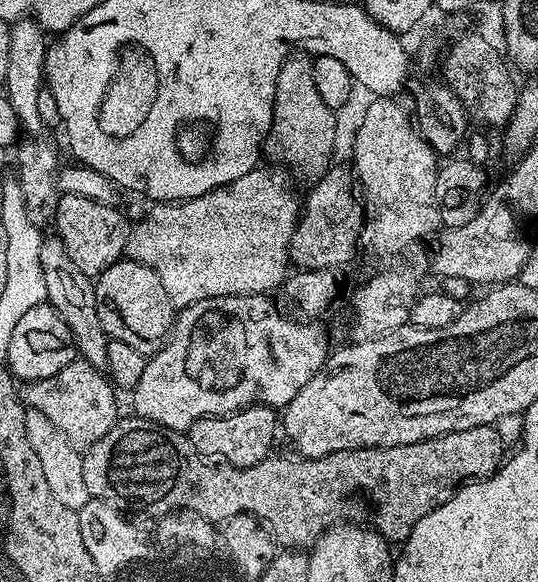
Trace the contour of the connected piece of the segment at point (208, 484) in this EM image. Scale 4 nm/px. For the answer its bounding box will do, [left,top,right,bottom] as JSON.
[82,418,506,549]

